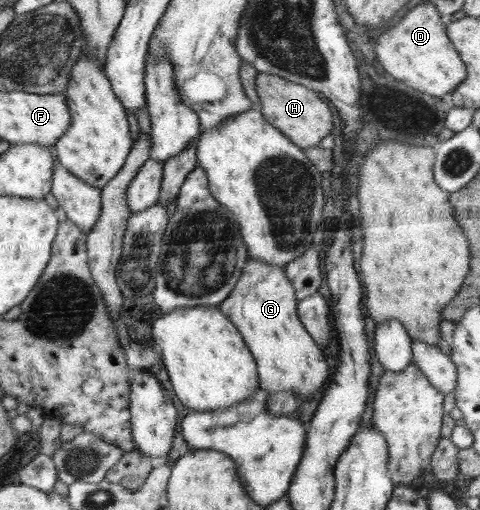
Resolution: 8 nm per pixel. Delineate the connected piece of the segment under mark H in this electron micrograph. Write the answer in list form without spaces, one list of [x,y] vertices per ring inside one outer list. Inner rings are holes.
[[[258,73],[256,80],[256,92],[260,100],[260,110],[263,117],[270,125],[281,129],[283,133],[294,144],[301,146],[303,149],[318,146],[324,149],[334,147],[333,136],[328,136],[334,128],[332,122],[332,110],[328,102],[316,96],[316,91],[308,90],[301,84],[294,84],[280,76],[274,74]],[[326,136],[326,140],[322,140]],[[322,140],[322,144],[318,144]]]

